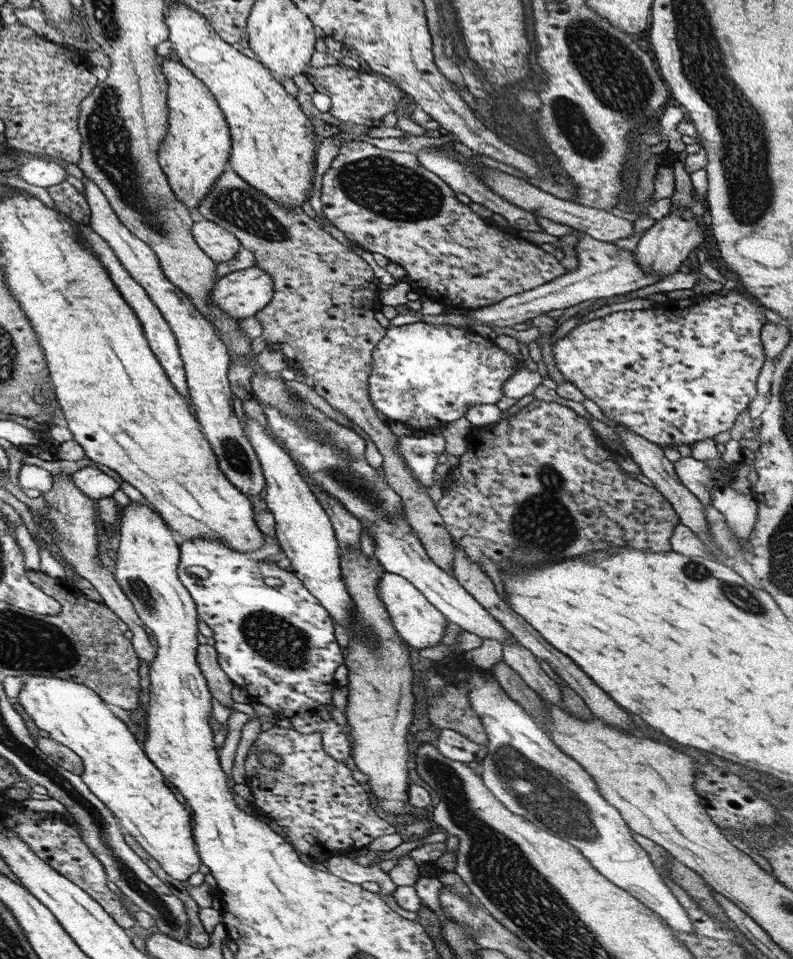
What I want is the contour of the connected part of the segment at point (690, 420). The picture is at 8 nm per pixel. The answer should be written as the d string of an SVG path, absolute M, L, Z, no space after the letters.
M731 290L723 295L715 294L709 295L709 297L696 295L689 299L656 301L653 306L647 309L611 312L605 314L605 316L575 325L564 336L553 342L551 356L553 356L553 366L557 368L564 380L577 388L585 398L596 403L604 416L609 416L609 419L627 426L635 434L639 434L639 436L655 445L665 446L670 445L670 443L675 443L675 445L685 443L685 445L691 446L695 441L705 438L712 439L715 434L725 432L727 428L731 428L737 415L746 411L747 404L756 397L757 374L759 374L764 360L764 350L759 338L759 330L763 324L765 324L763 308L745 291L734 292Z

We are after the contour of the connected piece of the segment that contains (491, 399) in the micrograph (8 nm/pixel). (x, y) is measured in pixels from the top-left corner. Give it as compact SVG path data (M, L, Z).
M417 321L388 327L371 352L368 394L375 411L385 415L389 422L398 421L412 429L422 430L436 423L454 422L473 406L496 405L504 397L502 391L507 378L522 367L527 367L522 366L522 360L515 358L515 354L503 351L490 339L453 325L428 325Z

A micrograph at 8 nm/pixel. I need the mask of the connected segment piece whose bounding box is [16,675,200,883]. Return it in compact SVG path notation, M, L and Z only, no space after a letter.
M27 675L22 681L21 690L16 696L19 704L27 716L31 717L38 730L45 730L49 738L67 746L79 756L83 763L83 772L79 774L83 783L111 811L123 833L130 834L139 846L159 863L161 870L175 881L182 883L187 881L191 874L198 872L200 861L192 839L190 811L164 784L162 774L147 758L142 745L137 743L131 731L127 729L124 719L120 715L115 715L111 707L93 690L69 679Z

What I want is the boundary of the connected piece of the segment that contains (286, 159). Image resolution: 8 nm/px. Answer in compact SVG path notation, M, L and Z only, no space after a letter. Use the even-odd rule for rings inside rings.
M175 2L167 6L163 22L169 29L167 41L172 43L177 60L211 92L230 134L230 152L228 163L231 170L251 186L259 190L265 198L279 202L283 208L299 209L309 198L309 190L315 174L315 142L313 142L313 126L303 114L299 104L289 95L271 75L271 71L259 61L255 61L241 53L236 46L226 44L213 30L207 20L195 10Z

